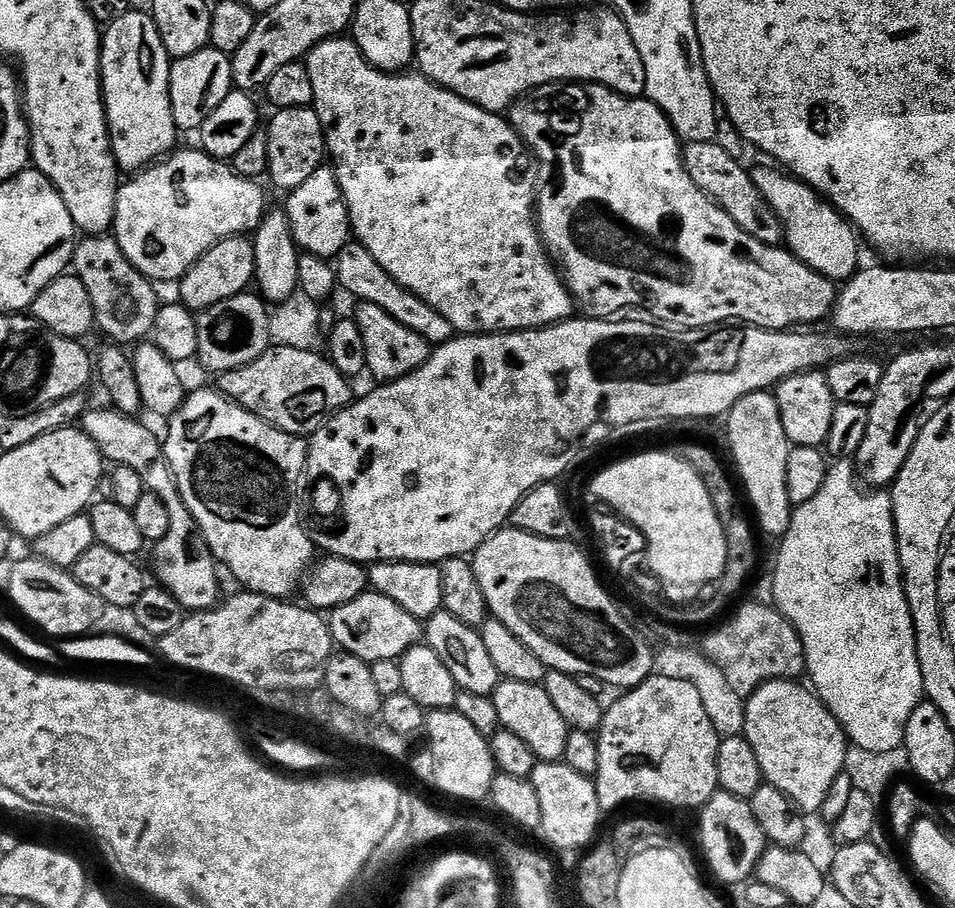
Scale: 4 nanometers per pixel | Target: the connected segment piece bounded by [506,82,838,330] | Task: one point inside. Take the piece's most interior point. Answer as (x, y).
(614, 203)

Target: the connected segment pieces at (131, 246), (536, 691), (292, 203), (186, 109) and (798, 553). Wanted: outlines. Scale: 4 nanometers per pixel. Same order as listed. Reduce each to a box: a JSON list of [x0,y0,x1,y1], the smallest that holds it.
[[114,150,266,282],[491,679,569,762],[286,167,350,261],[170,46,234,133],[770,463,926,752]]

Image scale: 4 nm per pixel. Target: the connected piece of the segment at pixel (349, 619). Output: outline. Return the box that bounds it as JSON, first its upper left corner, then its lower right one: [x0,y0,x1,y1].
[327,590,422,665]

